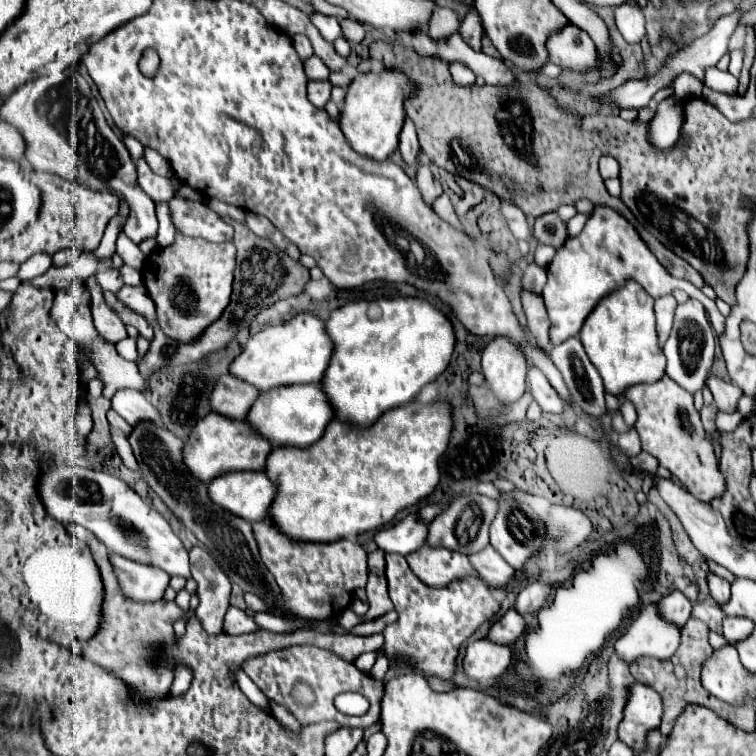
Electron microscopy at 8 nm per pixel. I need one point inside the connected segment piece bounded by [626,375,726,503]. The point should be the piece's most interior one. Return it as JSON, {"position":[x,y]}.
{"position":[669,427]}

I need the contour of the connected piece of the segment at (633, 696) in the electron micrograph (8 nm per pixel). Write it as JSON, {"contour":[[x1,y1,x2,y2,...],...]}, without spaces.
{"contour":[[634,683,630,687,628,705,624,709,624,719,618,727,620,741,632,747,634,751,646,749,646,735,652,729,660,727,662,717,662,699,650,687]]}

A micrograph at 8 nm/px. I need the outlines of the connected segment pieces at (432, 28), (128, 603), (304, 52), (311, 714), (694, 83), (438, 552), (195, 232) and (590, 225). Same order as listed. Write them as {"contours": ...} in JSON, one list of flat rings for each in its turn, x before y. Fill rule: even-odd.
{"contours":[[[434,7,430,23,428,23,428,33,432,39,446,39,448,35,456,33,460,27,460,15,446,9,446,7]],[[68,525,68,533,74,535,78,541,84,541,94,559,96,565,100,567,102,573,102,581,106,587,106,601,104,601,104,621,100,631,84,643,84,655,88,659,92,659,94,663,98,663,100,667,104,667,110,675,114,675,116,679,120,679,126,687,130,697,130,705,134,703,144,703,146,699,154,699,160,701,164,695,168,695,172,679,174,679,174,667,172,665,160,665,156,661,158,657,158,649,162,647,162,643,168,643,174,639,174,621,184,617,184,611,174,603,174,601,152,601,152,603,136,603,128,597,124,597,124,593,120,591,118,585,118,577,114,573,114,567,108,559,108,549,104,547,104,543,100,543,86,527,82,525]],[[294,35,292,43,294,43,294,47,296,47,296,51,298,51,298,55,300,55,302,61,308,59,308,57,312,57,312,45,310,45,310,41,304,35]],[[294,645,288,649,280,649,280,651,272,651,260,657,250,657,242,663,242,671,256,683,256,687,272,701,286,705,294,711,294,715,298,717,300,723,318,723,318,721,338,721,342,727,360,727,366,729,370,725,374,725,378,721,380,715,380,701,384,697,384,681,372,679,368,673,362,673,354,663,344,661,342,657,338,657,332,651,314,647,314,645],[296,683,308,683,314,689,316,701,310,707,302,707,300,703,296,703,292,699,292,687],[344,691,356,691,360,695,364,695,370,701,370,709,366,715,362,717,350,717,344,715,340,711,336,711,334,707,334,697,338,693]],[[683,73,674,81,674,95,679,97,678,99,684,102,696,97,700,97,703,86,704,84,701,81,698,81,698,79,696,79,694,76,688,73]],[[428,543,406,555,406,561,414,575,430,587,446,587,452,579,476,575,466,555,448,551,444,547,432,547]],[[172,197,168,201,174,229,186,237,200,237,210,243,232,241,232,227,220,219,206,203]],[[594,207,588,223,584,225,582,233,570,241,564,243,562,249,558,249,552,263,546,267,548,283,542,291,544,305,548,311,548,317,552,321,550,335,552,343,560,345,566,339,580,333,584,319,592,313,592,309,598,305,600,299,610,295,612,291,620,289,628,279,634,279,640,283,653,299,668,295,674,289,684,289,690,297,698,299,710,313,710,323,714,331,720,335,724,331,724,317,716,309,716,303,704,297,700,289,696,289,692,283,672,277,660,261,654,257,654,253,646,247,646,243,640,239,636,229,616,211,610,207]]]}

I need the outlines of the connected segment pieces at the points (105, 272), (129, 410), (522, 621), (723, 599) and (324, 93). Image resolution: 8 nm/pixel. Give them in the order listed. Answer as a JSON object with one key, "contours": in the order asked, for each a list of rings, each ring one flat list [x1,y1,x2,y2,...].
{"contours":[[[102,269,102,271,98,271,96,273,96,277,98,277,98,283,100,283,100,287,104,289,104,291,112,291,112,293,116,293,116,291,120,291,122,289,122,277,118,275,118,271,114,271,114,269]],[[118,391,112,399,112,409,122,419,126,419,132,427,138,427,144,421,164,425,158,409,154,409,152,403,148,401,148,397,140,395,138,391]],[[510,609,502,619,498,619,492,629,488,631,490,641,494,643,504,643,510,645,514,643,518,637,522,637,528,631,528,621,524,615,520,615,516,609]],[[710,573,710,575,708,575,708,587,710,587,712,599,714,599,720,607,722,607,724,603,728,603,728,599,730,599,730,583,728,583,728,581,724,581,722,577]],[[310,81,310,83,308,83,308,99,310,99,316,107,324,109,326,103,330,101,330,89,332,89,330,81]]]}

